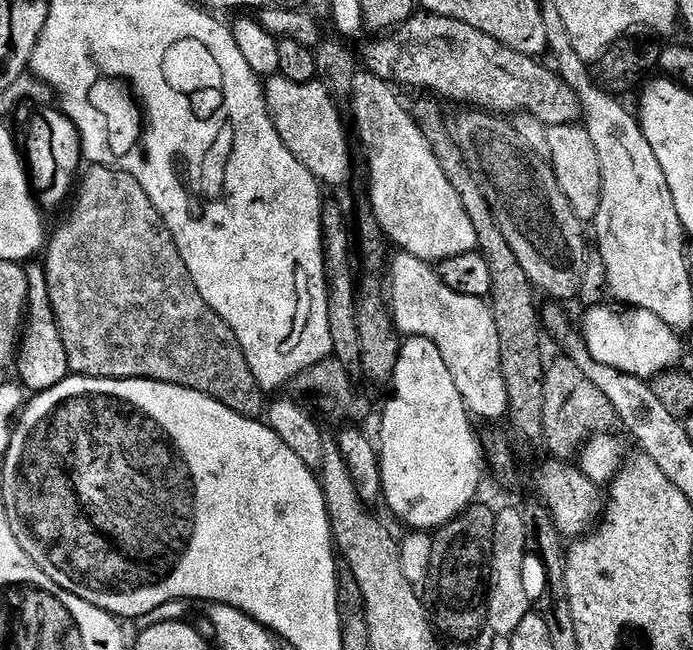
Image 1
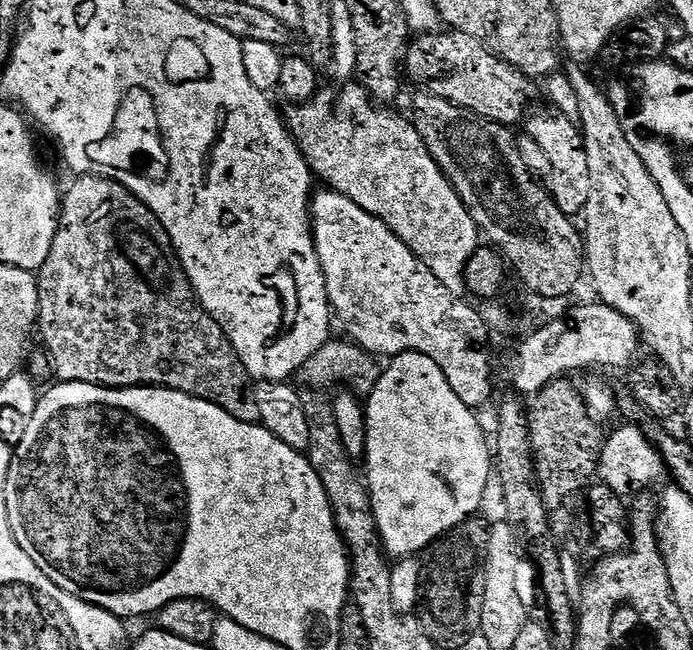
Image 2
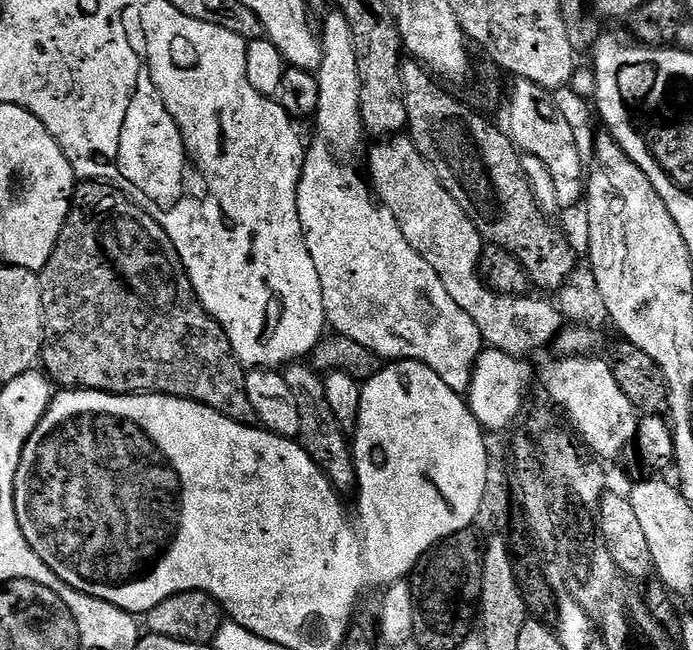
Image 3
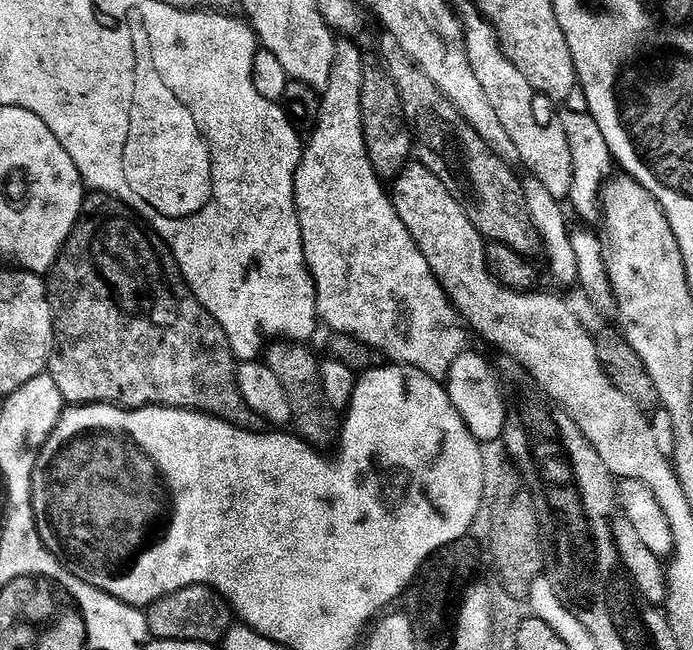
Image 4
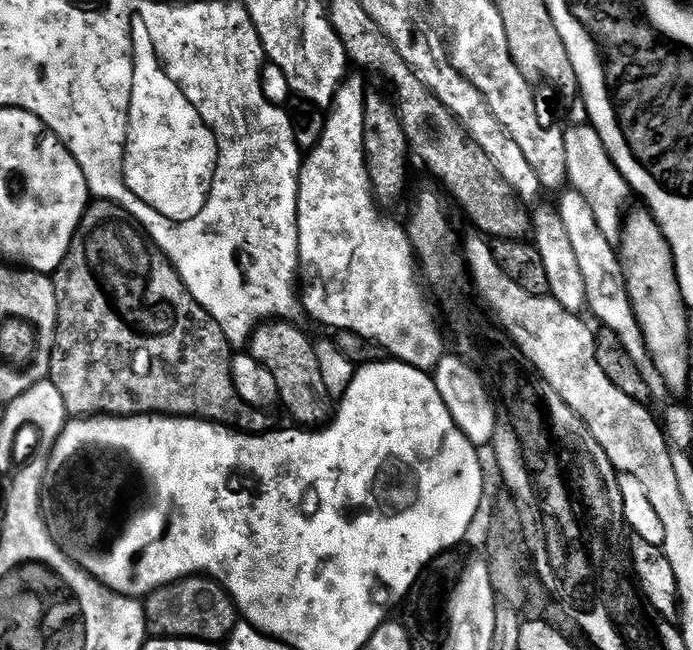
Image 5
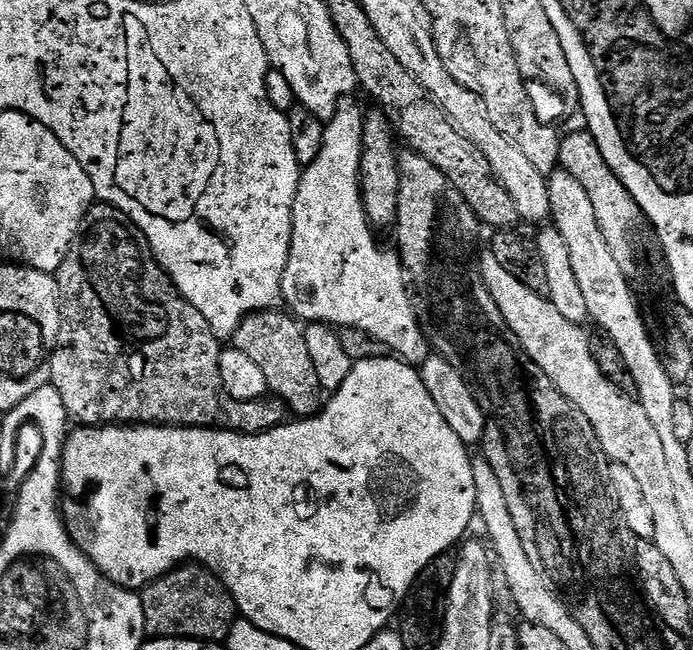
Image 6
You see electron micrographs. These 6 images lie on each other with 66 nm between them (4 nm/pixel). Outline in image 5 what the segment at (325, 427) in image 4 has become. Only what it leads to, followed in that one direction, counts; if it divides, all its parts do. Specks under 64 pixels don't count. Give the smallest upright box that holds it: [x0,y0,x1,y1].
[250,322,334,426]

